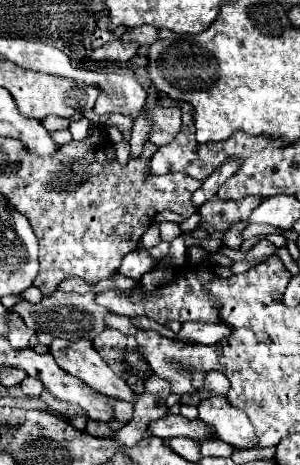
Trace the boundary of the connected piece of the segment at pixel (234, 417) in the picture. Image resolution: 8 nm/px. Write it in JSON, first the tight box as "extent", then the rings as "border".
{"extent":[199,393,257,449],"border":[[[203,393],[203,399],[199,403],[199,419],[211,423],[217,429],[219,437],[235,449],[251,449],[257,445],[255,431],[247,415],[231,407],[225,397]]]}

